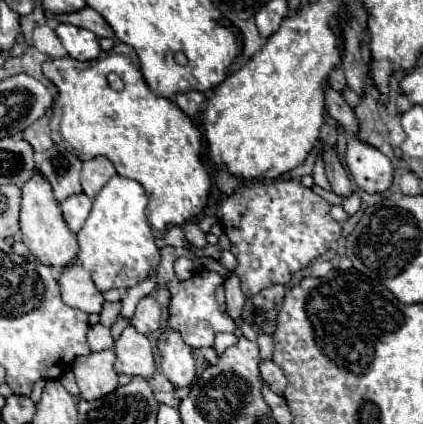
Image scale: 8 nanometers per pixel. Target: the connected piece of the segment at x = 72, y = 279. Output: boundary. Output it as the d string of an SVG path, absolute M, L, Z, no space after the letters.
M75 262L63 268L59 276L59 288L61 288L61 298L65 300L65 304L79 308L87 314L101 312L103 296L95 288L91 274L81 264Z

